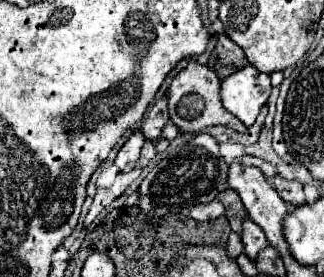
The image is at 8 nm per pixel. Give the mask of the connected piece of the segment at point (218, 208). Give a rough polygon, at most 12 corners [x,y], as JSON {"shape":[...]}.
{"shape":[[218,200],[198,204],[190,210],[190,218],[204,222],[224,214]]}

